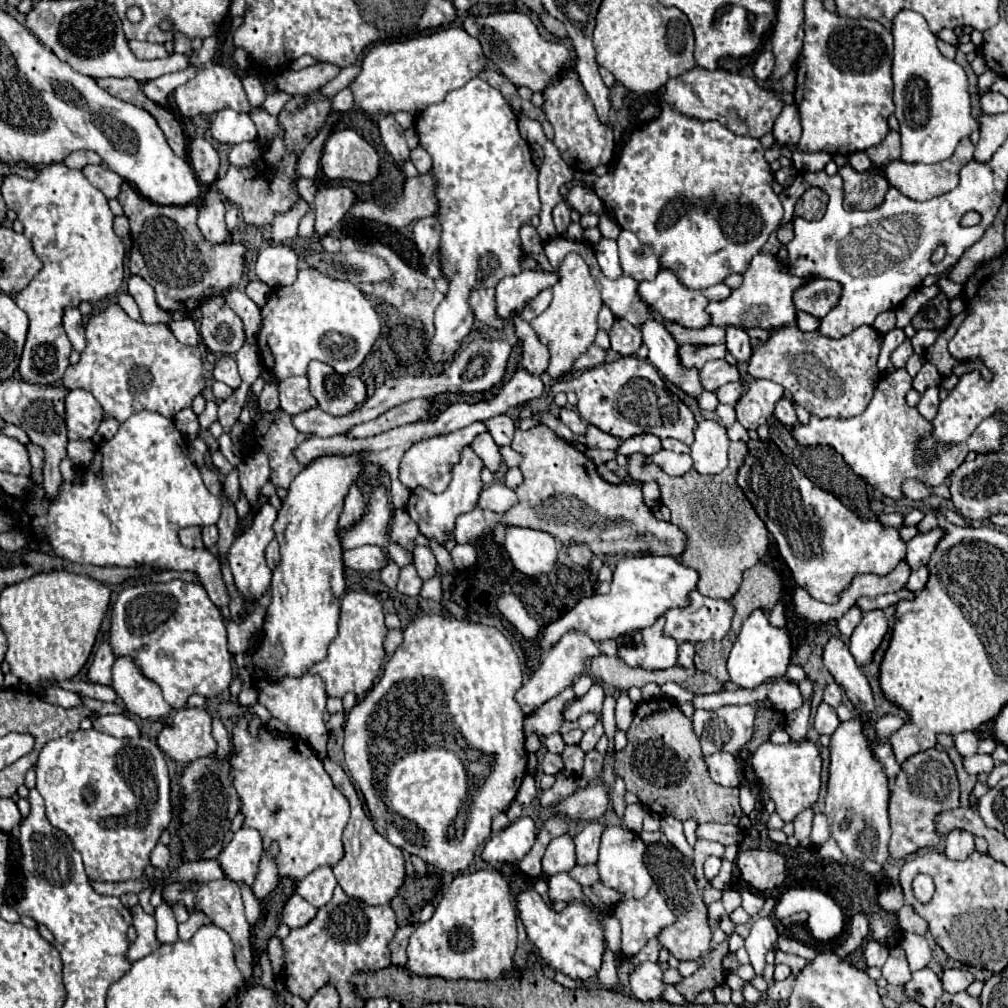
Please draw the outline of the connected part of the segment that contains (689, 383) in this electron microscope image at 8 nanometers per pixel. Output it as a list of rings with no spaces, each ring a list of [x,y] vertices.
[[[653,318],[643,324],[643,342],[649,348],[649,362],[675,386],[679,386],[687,396],[699,398],[703,388],[699,384],[699,372],[695,368],[685,368],[677,354],[679,344],[669,336],[661,318]]]

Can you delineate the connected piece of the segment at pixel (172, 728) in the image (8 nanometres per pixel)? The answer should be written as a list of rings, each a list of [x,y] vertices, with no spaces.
[[[181,708],[165,722],[157,736],[159,748],[175,762],[189,764],[201,756],[211,756],[217,742],[211,734],[211,716],[205,708]]]

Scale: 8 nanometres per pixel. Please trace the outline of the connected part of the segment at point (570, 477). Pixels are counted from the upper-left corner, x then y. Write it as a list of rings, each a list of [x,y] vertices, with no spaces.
[[[517,428],[511,448],[523,456],[519,464],[519,470],[523,472],[523,484],[517,488],[519,502],[501,514],[475,506],[471,512],[459,516],[455,526],[457,544],[481,546],[485,538],[493,536],[497,524],[505,524],[543,530],[563,546],[573,542],[585,544],[595,556],[679,556],[685,550],[685,532],[671,522],[655,518],[645,504],[635,478],[625,474],[627,484],[609,484],[597,474],[591,458],[559,438],[551,428]]]

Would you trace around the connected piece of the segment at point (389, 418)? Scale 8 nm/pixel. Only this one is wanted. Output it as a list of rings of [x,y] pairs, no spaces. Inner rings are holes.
[[[417,398],[417,400],[409,400],[407,404],[399,404],[391,410],[387,410],[383,416],[377,416],[375,420],[357,424],[355,428],[347,430],[347,438],[369,438],[381,432],[387,432],[391,428],[403,426],[403,424],[413,424],[417,420],[427,418],[431,410],[431,404],[427,404],[425,398]]]

